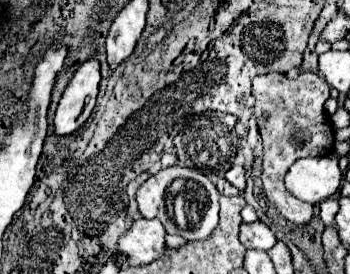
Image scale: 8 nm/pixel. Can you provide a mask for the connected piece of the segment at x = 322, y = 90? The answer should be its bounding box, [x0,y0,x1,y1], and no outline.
[253,72,333,224]

